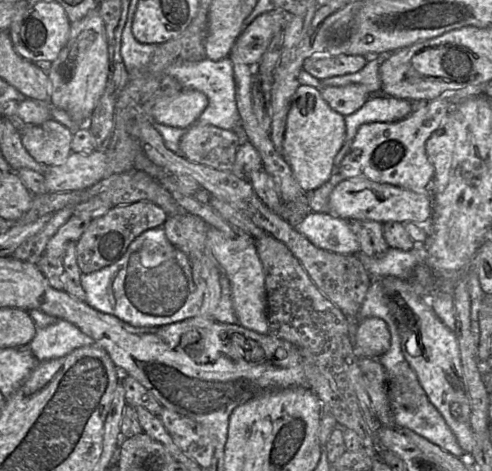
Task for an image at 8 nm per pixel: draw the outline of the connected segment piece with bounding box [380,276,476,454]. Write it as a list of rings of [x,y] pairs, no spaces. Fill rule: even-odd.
[[[393,276],[383,277],[380,281],[385,302],[397,324],[405,359],[417,374],[428,399],[456,436],[460,447],[466,454],[471,454],[476,439],[471,427],[470,398],[455,331],[439,319],[432,306],[425,300],[424,294],[428,294],[429,291],[424,285]]]

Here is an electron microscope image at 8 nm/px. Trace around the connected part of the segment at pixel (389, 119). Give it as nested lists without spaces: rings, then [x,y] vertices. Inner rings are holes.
[[[373,93],[365,104],[356,112],[345,116],[346,139],[335,157],[335,167],[339,166],[343,157],[350,151],[352,142],[359,127],[365,123],[393,123],[409,116],[413,111],[410,100]]]

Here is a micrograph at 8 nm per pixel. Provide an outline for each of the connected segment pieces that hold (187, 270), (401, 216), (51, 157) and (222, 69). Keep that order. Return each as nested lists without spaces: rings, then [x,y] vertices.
[[[155,227],[150,228],[142,232],[139,236],[137,236],[127,247],[124,254],[114,263],[109,266],[106,266],[98,271],[82,274],[81,276],[81,285],[85,291],[86,300],[85,302],[92,307],[93,309],[118,317],[119,319],[127,322],[133,326],[137,327],[148,327],[148,326],[162,326],[168,325],[172,323],[181,322],[183,320],[193,318],[198,316],[199,309],[201,307],[203,301],[203,294],[204,294],[204,284],[205,281],[201,277],[201,268],[200,262],[198,260],[190,260],[189,257],[176,248],[166,237],[164,228]]]
[[[352,178],[339,182],[329,197],[328,213],[345,220],[424,223],[431,220],[432,212],[433,198],[430,192],[414,192],[366,178]]]
[[[55,120],[40,125],[27,125],[22,131],[22,144],[28,153],[45,166],[62,163],[71,151],[72,131]]]
[[[229,58],[175,63],[169,66],[167,74],[180,83],[182,90],[197,90],[207,96],[208,105],[198,118],[197,124],[212,125],[224,130],[235,130],[240,127],[233,63]]]

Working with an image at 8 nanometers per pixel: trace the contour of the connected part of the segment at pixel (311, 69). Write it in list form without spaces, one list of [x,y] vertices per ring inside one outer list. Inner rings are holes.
[[[361,55],[320,56],[307,59],[302,70],[319,80],[323,80],[355,73],[361,70],[367,61],[367,58]]]

